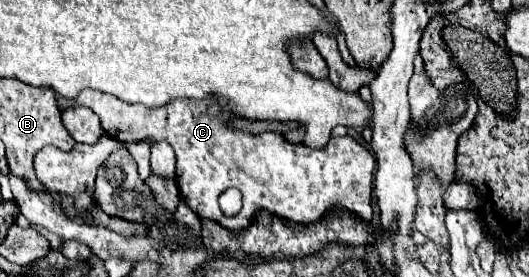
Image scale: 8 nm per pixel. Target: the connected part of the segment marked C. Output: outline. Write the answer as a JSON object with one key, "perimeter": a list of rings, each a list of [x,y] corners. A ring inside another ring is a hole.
{"perimeter":[[[85,89],[75,103],[67,103],[61,97],[57,97],[57,101],[61,109],[73,105],[91,107],[97,113],[105,133],[123,143],[145,139],[167,141],[177,155],[177,185],[181,199],[199,217],[217,221],[225,229],[247,229],[255,213],[261,209],[303,225],[321,219],[321,215],[335,205],[361,215],[365,221],[371,221],[373,217],[373,155],[349,135],[331,137],[325,149],[289,143],[279,131],[247,135],[227,127],[227,119],[233,115],[223,109],[225,99],[177,99],[163,107],[149,109],[141,103],[125,103],[101,91]],[[229,187],[239,189],[243,195],[243,207],[233,217],[225,215],[217,203],[219,195]]]}

